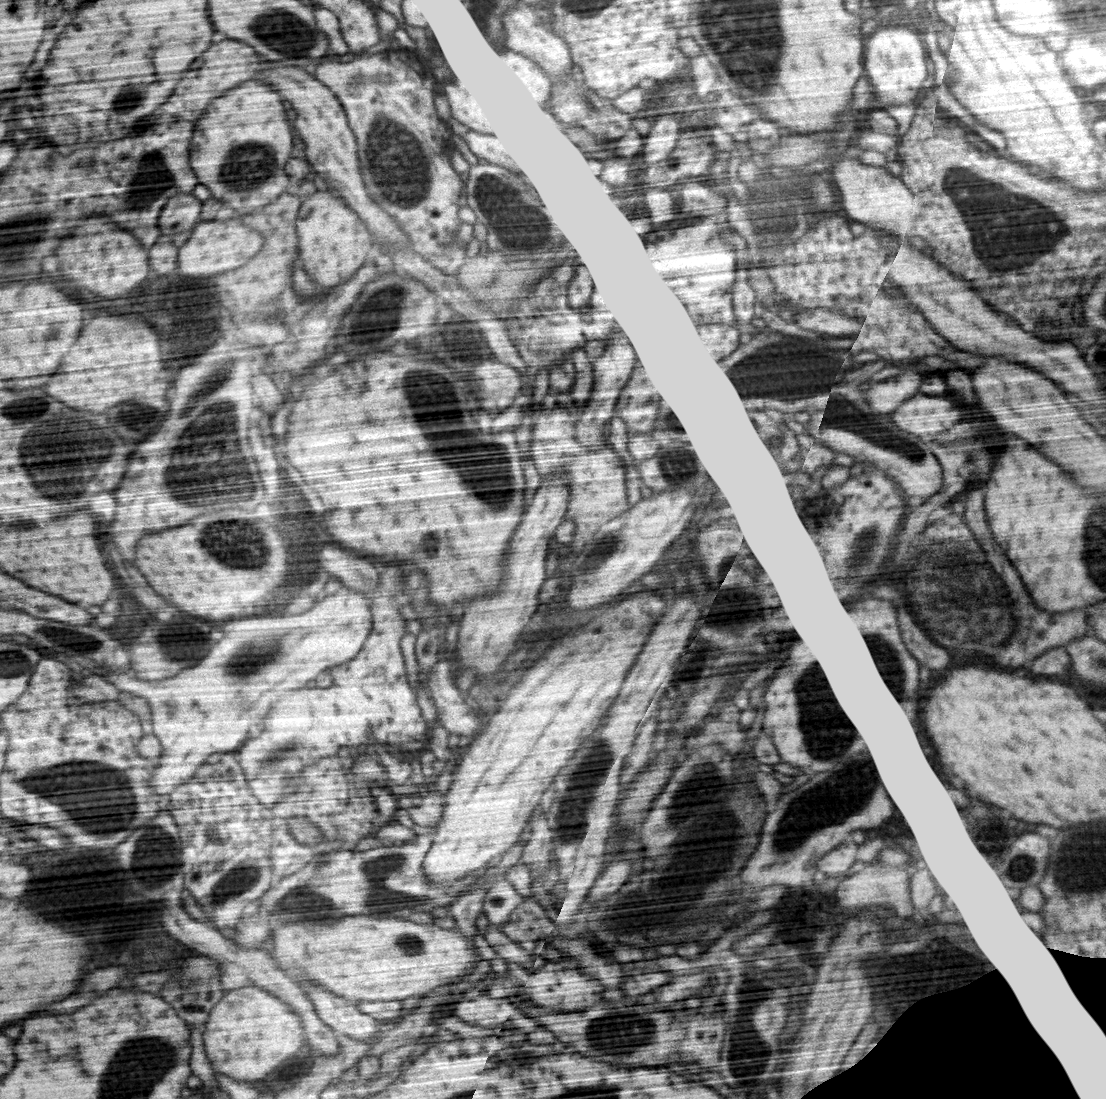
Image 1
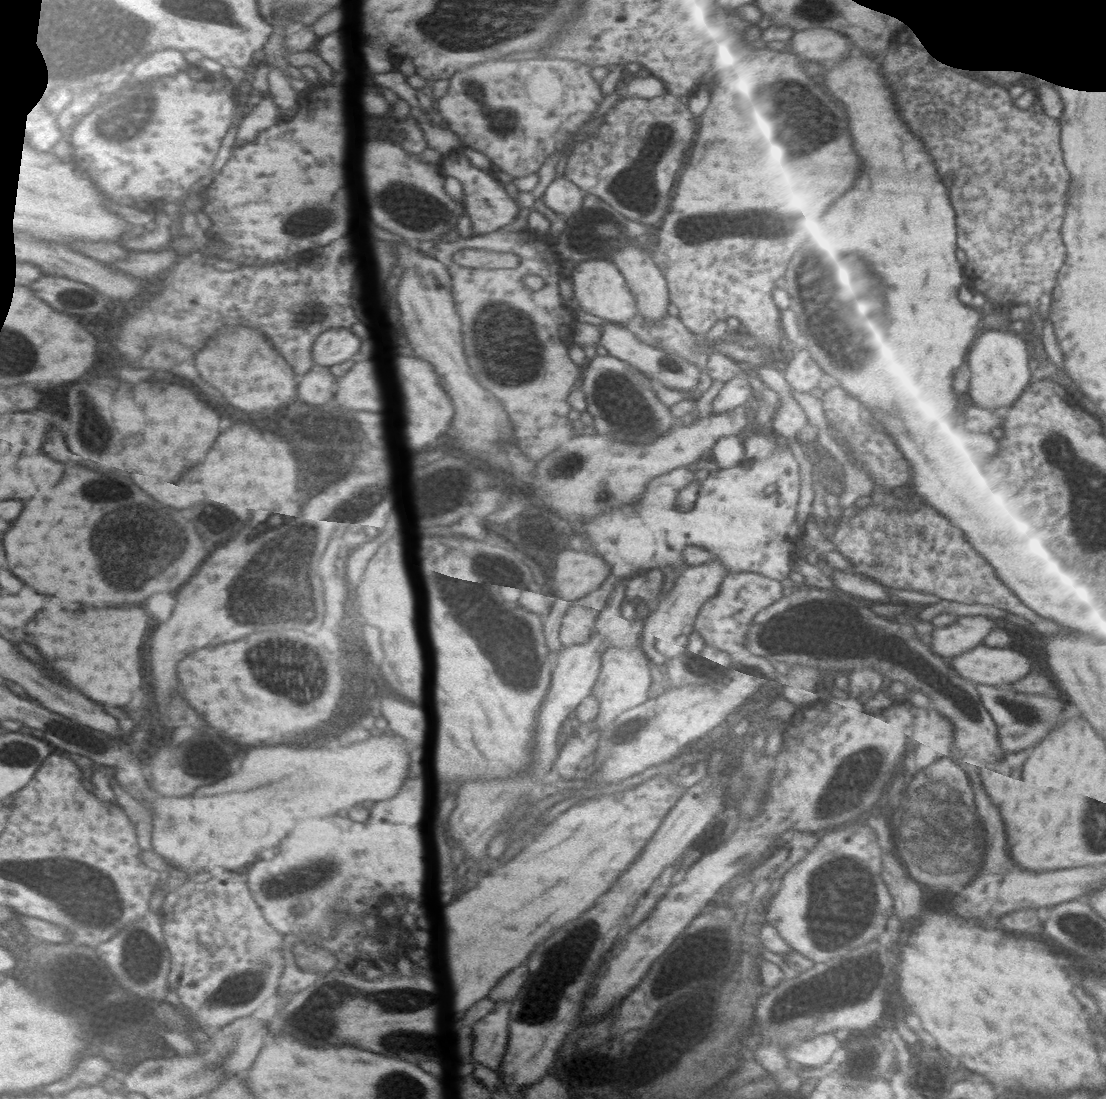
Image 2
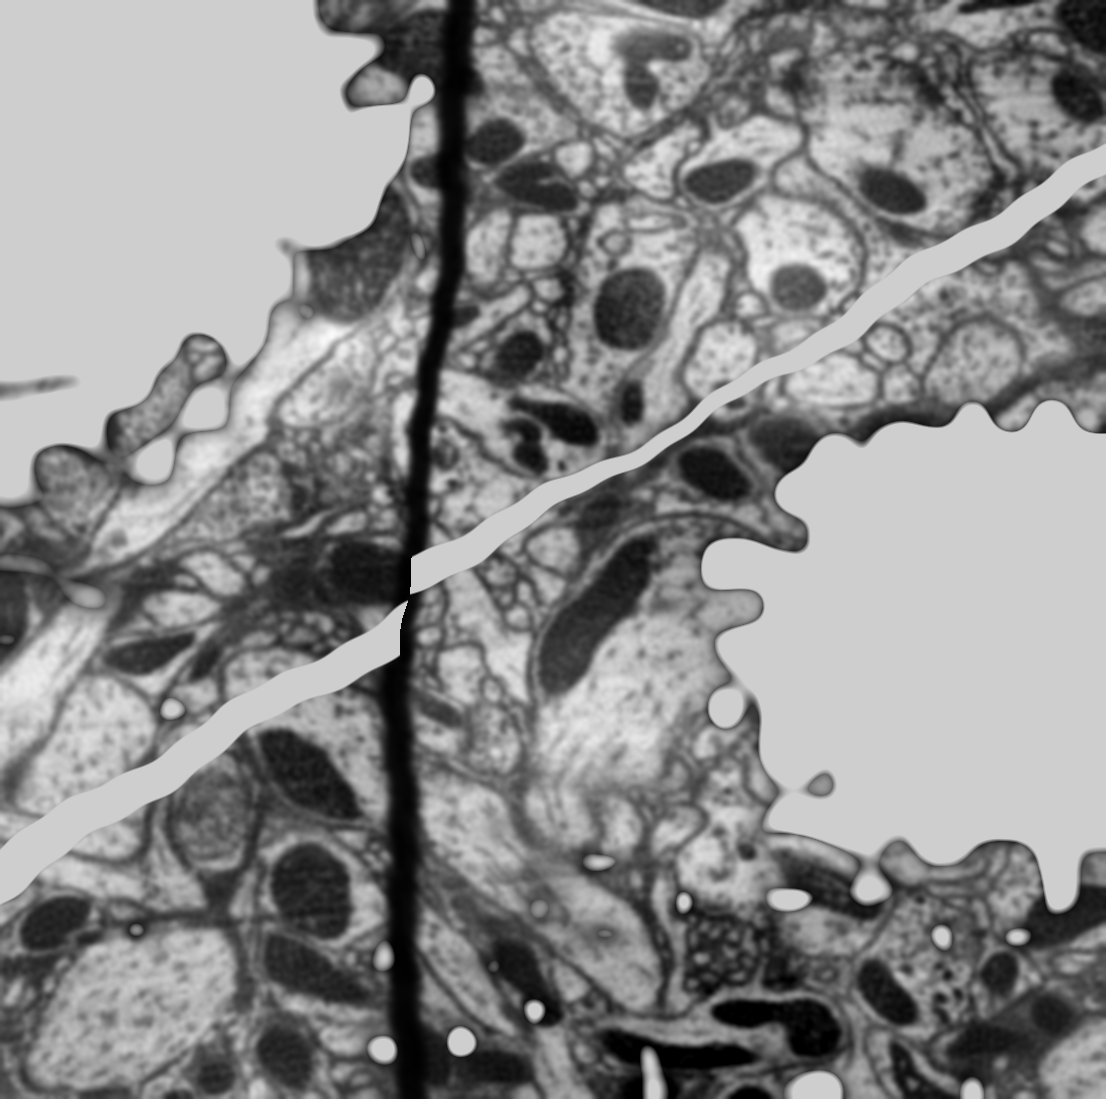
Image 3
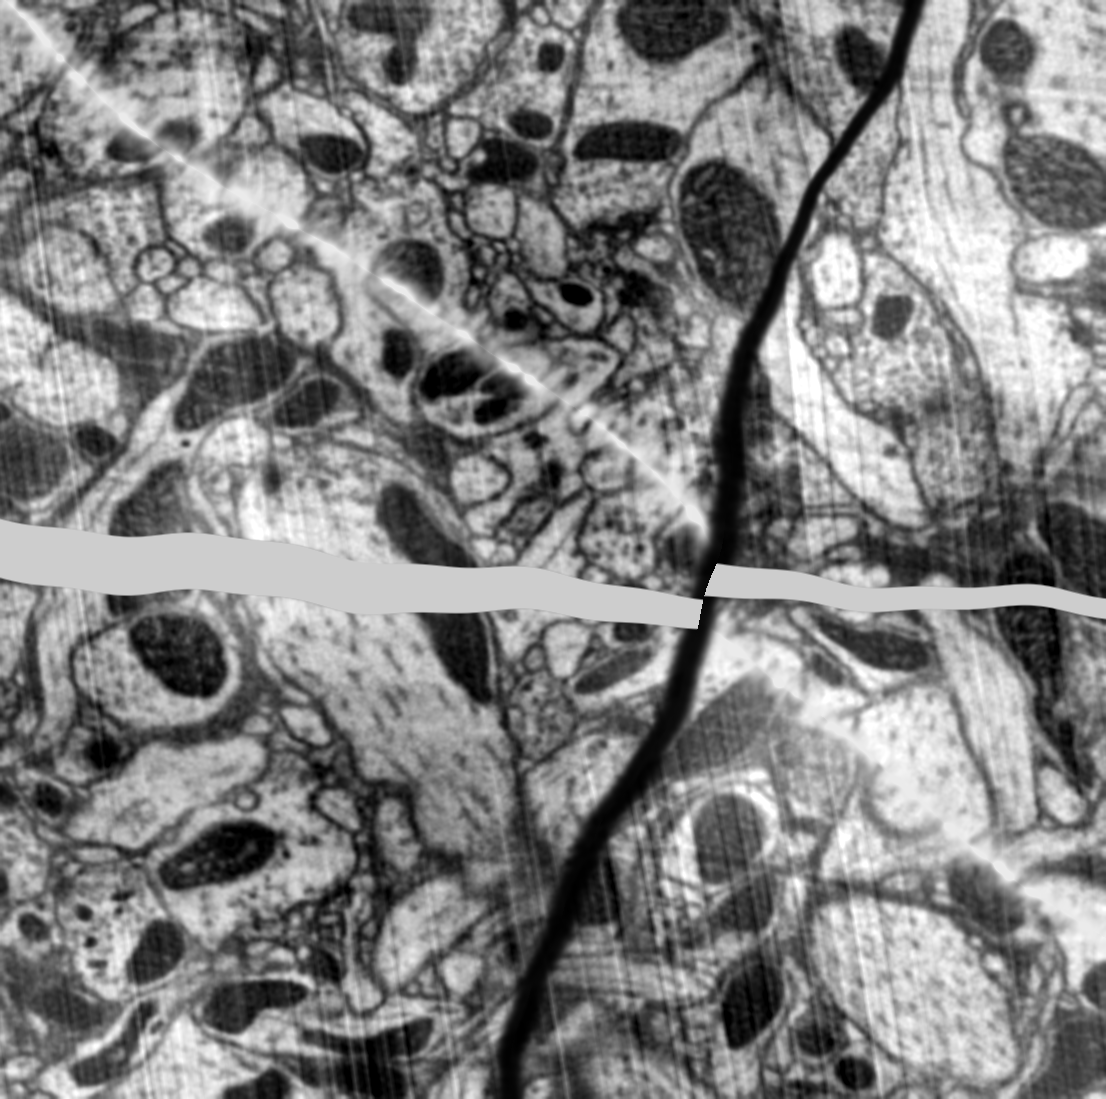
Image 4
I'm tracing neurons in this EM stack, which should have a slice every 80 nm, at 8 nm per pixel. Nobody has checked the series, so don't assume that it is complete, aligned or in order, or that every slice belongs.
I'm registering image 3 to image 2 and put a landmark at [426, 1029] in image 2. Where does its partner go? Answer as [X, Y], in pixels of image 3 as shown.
[720, 1043]

